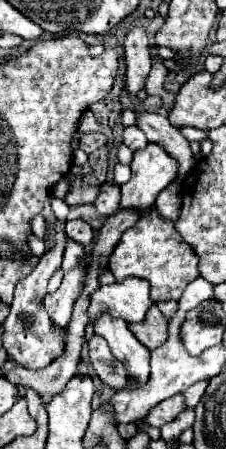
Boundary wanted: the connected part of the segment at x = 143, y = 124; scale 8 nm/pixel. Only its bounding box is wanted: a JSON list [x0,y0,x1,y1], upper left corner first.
[138,114,194,178]

